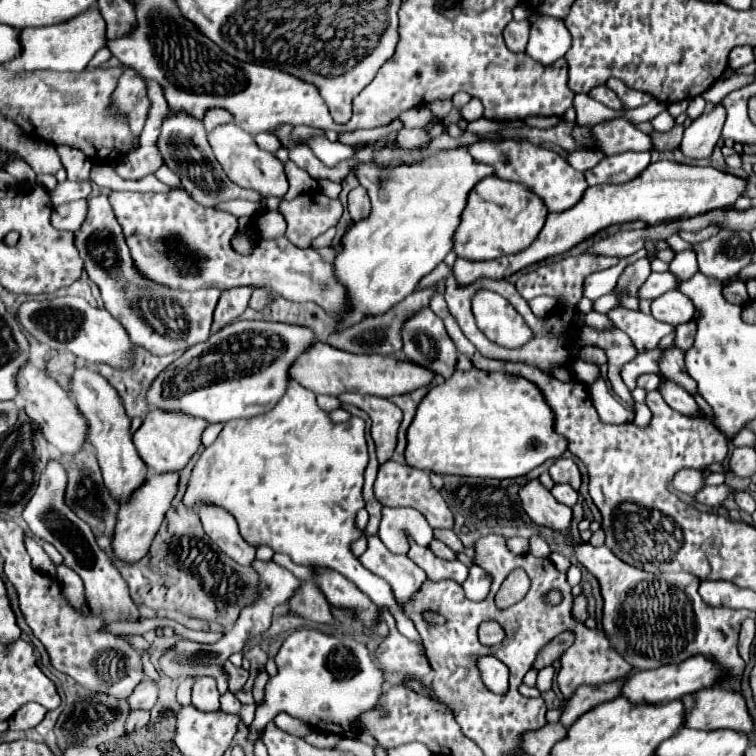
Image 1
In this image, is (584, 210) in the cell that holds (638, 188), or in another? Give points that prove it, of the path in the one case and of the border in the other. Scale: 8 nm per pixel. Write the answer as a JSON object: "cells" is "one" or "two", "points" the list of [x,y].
{"cells":"one","points":[[627,200]]}

